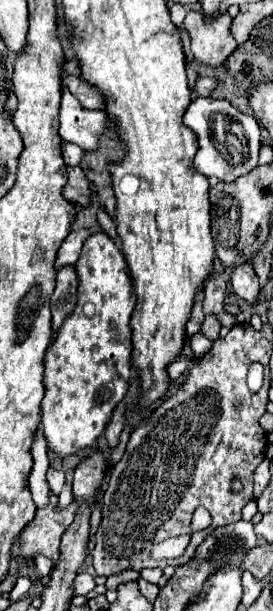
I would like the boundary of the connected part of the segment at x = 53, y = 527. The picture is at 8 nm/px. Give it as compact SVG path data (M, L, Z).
M49 494L49 504L37 508L35 518L25 526L19 534L19 556L27 562L33 562L37 554L51 558L53 562L59 560L59 542L65 530L73 524L77 516L79 504L71 502L67 508L57 508L57 496Z

